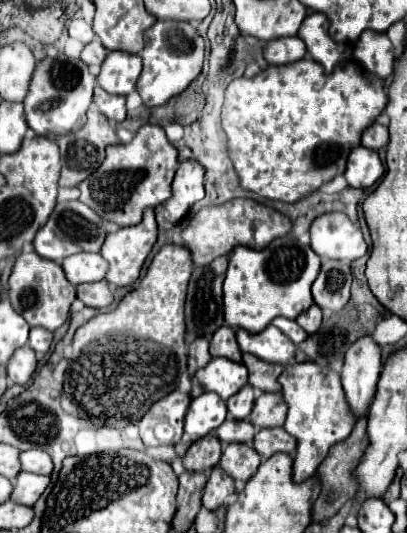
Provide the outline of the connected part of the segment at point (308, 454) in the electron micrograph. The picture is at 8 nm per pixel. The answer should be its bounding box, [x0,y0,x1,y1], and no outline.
[279,361,357,481]

